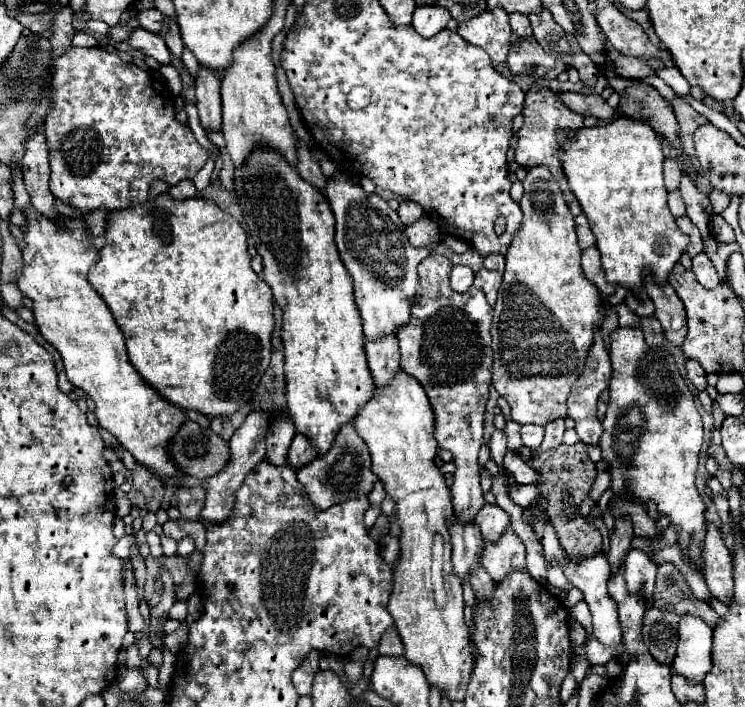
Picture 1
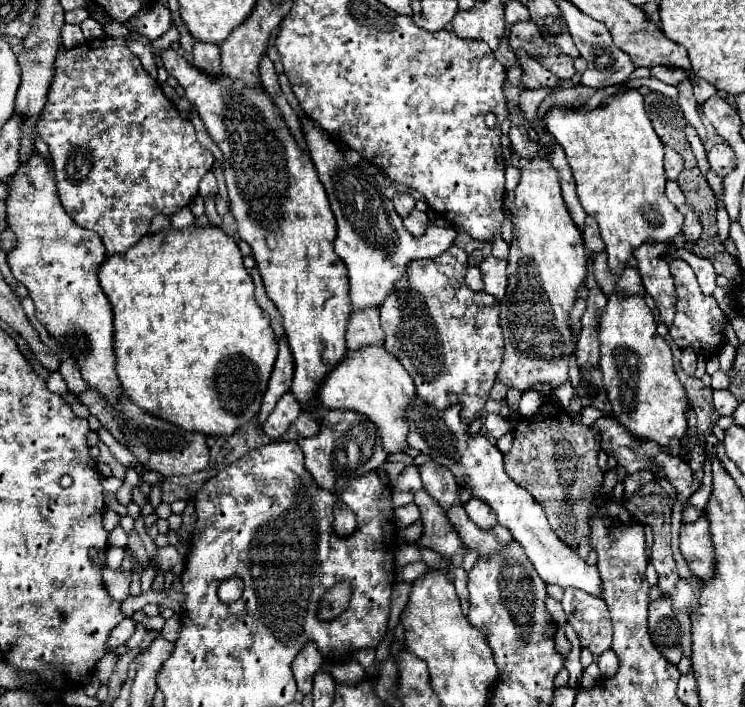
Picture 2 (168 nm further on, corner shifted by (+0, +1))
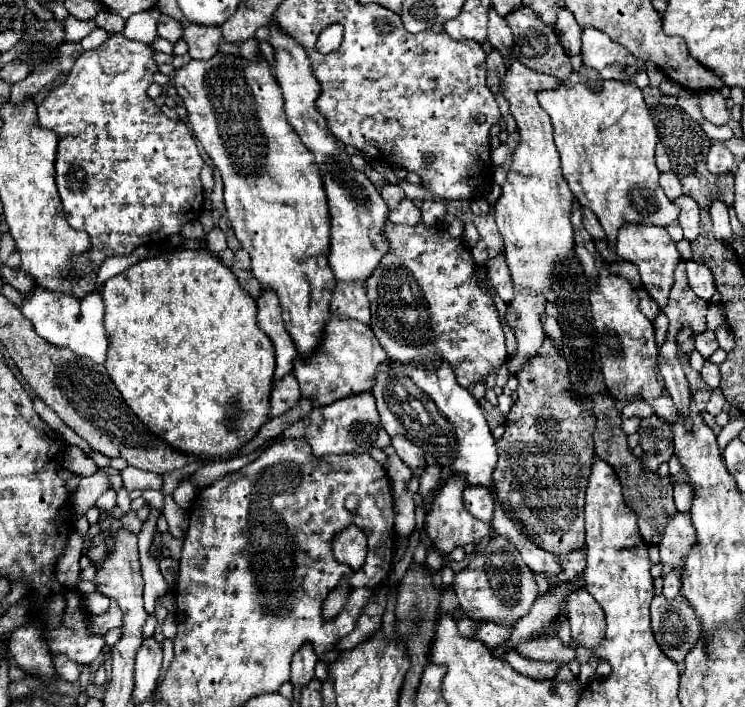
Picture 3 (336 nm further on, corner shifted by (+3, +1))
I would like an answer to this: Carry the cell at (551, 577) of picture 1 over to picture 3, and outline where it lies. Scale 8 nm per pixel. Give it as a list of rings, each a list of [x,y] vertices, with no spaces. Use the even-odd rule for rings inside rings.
[[[584,587],[568,593],[566,611],[572,629],[572,641],[590,649],[598,647],[604,641],[604,611]]]

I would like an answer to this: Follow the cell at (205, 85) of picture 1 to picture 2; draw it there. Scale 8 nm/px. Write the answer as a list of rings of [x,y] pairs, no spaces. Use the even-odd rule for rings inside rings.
[[[195,41],[193,47],[193,57],[195,57],[195,65],[199,69],[203,69],[209,75],[219,75],[221,73],[221,57],[219,57],[219,45],[211,45],[211,43],[203,43],[203,41]]]

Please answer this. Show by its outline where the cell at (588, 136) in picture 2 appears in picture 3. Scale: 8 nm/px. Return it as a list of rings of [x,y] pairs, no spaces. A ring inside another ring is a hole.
[[[594,69],[574,71],[560,87],[538,93],[540,107],[550,115],[554,125],[554,143],[562,157],[562,175],[570,185],[570,191],[580,205],[592,209],[608,235],[608,245],[614,249],[614,235],[628,223],[650,223],[668,227],[678,219],[680,209],[666,197],[658,177],[660,171],[654,159],[654,147],[658,143],[656,125],[648,113],[648,105],[642,99],[638,85],[622,81],[604,81]]]

